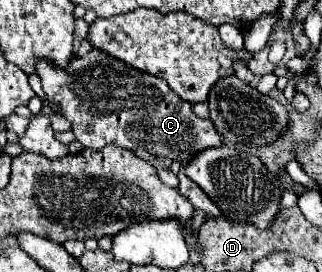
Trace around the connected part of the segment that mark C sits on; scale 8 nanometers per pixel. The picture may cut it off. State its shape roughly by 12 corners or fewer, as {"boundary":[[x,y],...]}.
{"boundary":[[91,49],[41,61],[87,149],[185,165],[223,145],[163,79]]}

